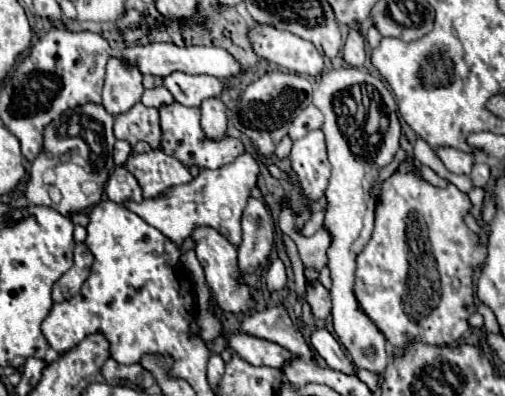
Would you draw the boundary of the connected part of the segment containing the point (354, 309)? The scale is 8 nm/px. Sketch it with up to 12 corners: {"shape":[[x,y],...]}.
{"shape":[[363,68],[321,76],[313,104],[333,166],[333,332],[355,366],[393,355],[353,292],[379,172],[399,150],[397,104]]}

